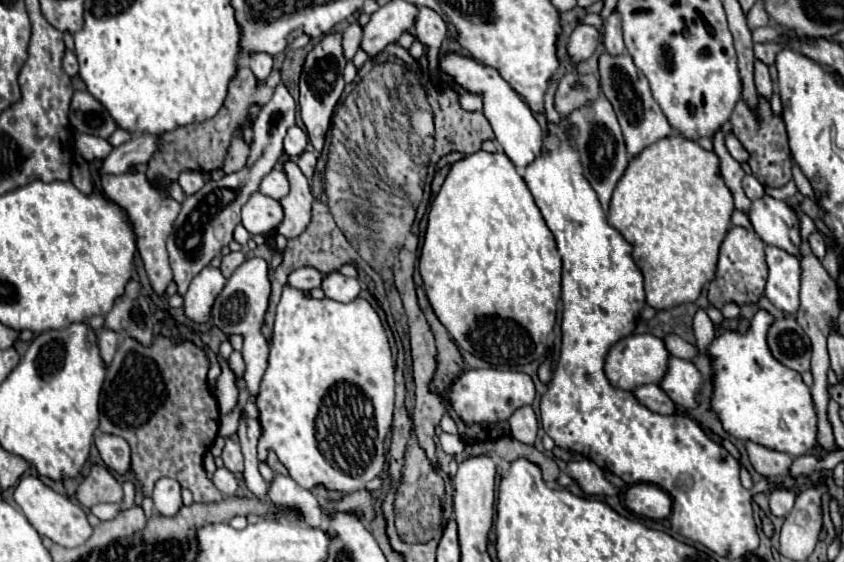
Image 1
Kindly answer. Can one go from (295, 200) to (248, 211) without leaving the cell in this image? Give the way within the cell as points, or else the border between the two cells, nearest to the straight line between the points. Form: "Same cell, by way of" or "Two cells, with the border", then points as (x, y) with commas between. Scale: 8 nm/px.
Two cells, with the border (276, 233), (278, 227), (280, 226), (280, 223), (282, 223), (282, 221), (284, 220), (284, 210), (279, 200)

